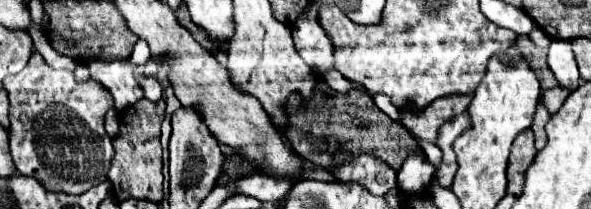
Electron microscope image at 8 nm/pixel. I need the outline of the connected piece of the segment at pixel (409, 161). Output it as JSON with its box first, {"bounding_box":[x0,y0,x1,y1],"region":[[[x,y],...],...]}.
{"bounding_box":[399,151,433,193],"region":[[[413,151],[407,155],[399,169],[399,187],[405,193],[415,193],[419,189],[425,189],[431,183],[433,177],[433,163],[427,159],[423,151]]]}

